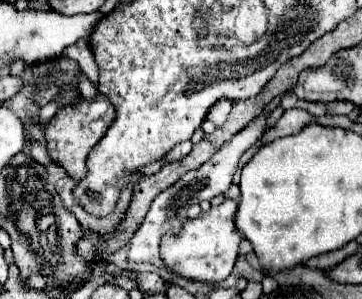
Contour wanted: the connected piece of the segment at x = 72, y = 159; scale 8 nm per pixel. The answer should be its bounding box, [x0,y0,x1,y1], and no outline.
[45,95,115,181]

